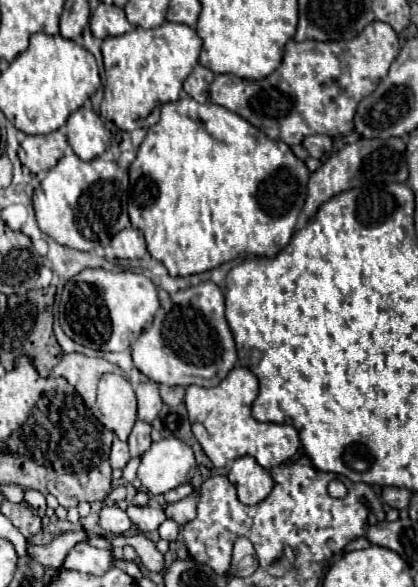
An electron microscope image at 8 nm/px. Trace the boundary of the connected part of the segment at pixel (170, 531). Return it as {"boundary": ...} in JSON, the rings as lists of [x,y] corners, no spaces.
{"boundary":[[[165,520],[165,522],[159,526],[159,534],[161,534],[161,538],[173,542],[173,540],[177,538],[177,534],[179,534],[179,524],[177,524],[175,520]]]}

